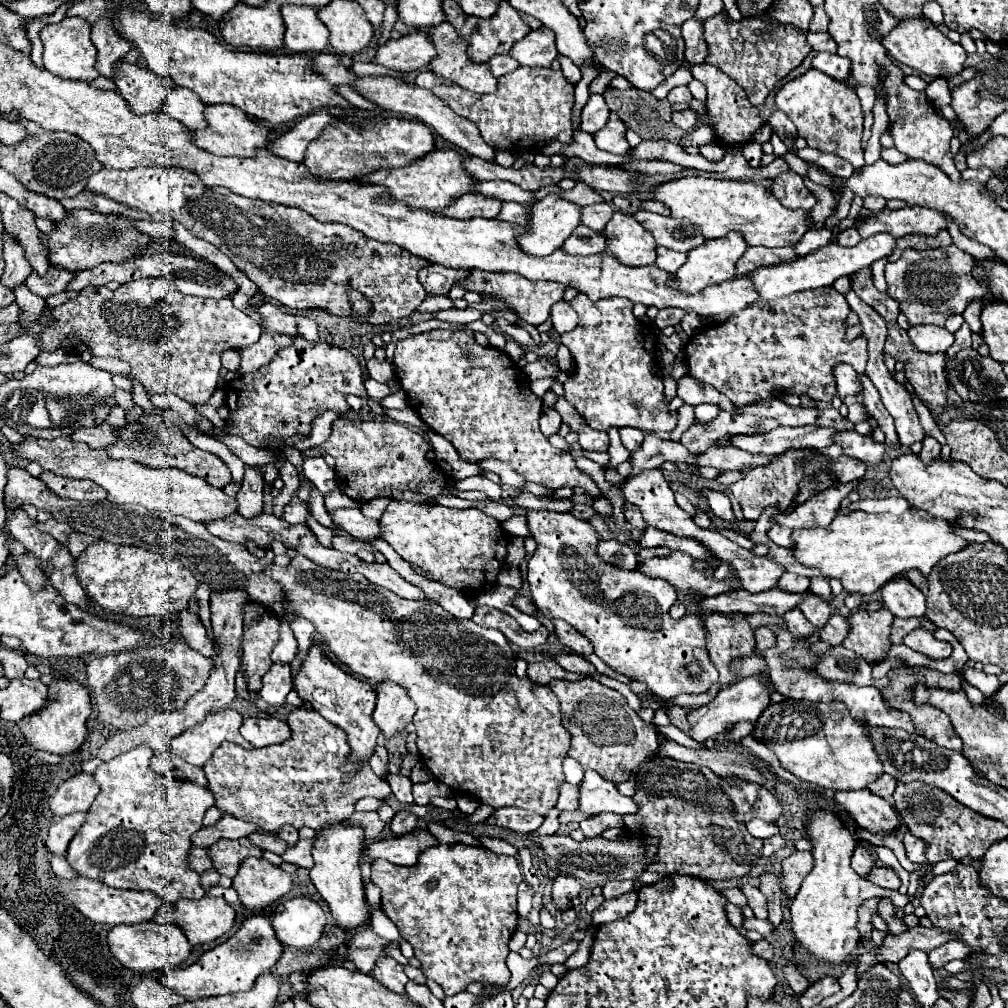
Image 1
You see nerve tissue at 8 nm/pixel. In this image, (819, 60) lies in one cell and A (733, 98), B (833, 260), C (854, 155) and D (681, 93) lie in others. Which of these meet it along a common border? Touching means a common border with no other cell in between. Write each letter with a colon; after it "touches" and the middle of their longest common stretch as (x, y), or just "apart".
A: apart
B: apart
C: touches (827, 74)
D: apart

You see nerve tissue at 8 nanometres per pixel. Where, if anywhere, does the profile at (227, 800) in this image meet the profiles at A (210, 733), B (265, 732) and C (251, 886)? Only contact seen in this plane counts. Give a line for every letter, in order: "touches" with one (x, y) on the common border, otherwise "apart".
A: touches (222, 743)
B: touches (277, 743)
C: apart

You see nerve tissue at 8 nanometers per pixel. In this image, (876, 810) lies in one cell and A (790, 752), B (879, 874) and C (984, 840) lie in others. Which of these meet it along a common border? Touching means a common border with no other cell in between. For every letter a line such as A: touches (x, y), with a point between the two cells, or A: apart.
A: touches (851, 790)
B: apart
C: touches (897, 811)

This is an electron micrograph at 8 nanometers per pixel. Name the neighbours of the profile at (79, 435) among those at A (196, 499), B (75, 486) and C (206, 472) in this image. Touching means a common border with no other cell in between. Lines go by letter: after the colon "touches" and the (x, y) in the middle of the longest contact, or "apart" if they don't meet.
A: touches (84, 443)
B: apart
C: touches (114, 441)

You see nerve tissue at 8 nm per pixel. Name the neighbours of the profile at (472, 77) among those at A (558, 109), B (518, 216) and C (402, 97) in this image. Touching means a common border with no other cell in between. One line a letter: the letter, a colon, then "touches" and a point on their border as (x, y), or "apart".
A: touches (460, 85)
B: apart
C: apart

